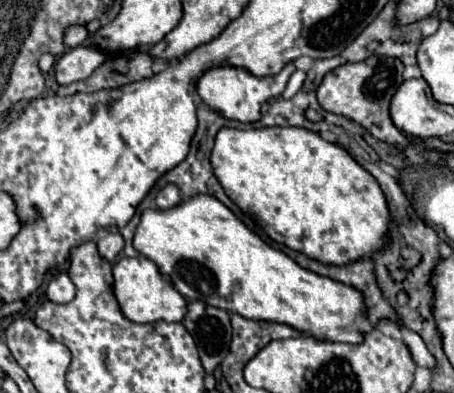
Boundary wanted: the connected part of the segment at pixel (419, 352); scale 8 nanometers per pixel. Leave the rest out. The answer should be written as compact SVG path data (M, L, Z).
M402 327L402 339L406 341L410 353L412 353L412 359L420 365L420 367L428 367L428 369L434 369L436 367L436 359L434 355L428 351L428 347L424 345L424 341L420 339L420 335L416 335L414 331Z

